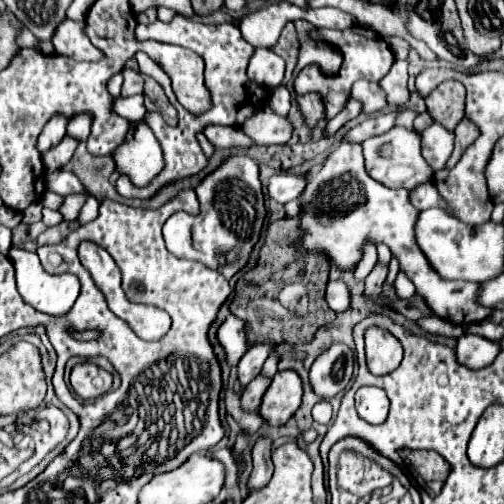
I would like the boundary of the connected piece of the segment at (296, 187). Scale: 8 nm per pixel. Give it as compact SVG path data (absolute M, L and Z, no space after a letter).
M280 172L268 180L268 196L280 204L286 204L290 200L296 200L302 194L304 186L306 186L304 176Z

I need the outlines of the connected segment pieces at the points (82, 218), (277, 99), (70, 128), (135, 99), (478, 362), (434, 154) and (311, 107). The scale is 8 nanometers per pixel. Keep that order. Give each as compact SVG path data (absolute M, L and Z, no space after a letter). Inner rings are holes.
M88 194L88 200L86 200L85 204L80 210L78 223L83 225L96 218L98 215L98 206L100 206L100 202L98 202L94 196L90 196L90 194Z
M278 86L270 90L270 106L274 108L274 112L278 114L288 114L290 110L290 92L286 90L286 86Z
M79 114L72 118L67 125L67 134L79 141L86 141L90 134L92 116Z
M132 96L128 100L120 100L116 98L114 100L114 112L120 114L122 118L126 118L128 122L134 122L134 120L140 120L140 108L144 108L144 96Z
M464 334L458 338L458 348L456 348L458 362L468 368L478 370L478 368L488 366L490 360L498 356L498 352L500 352L498 342L490 342L474 334Z
M432 124L420 136L422 136L420 144L424 160L432 166L434 172L442 170L454 148L454 134L442 128L440 124Z
M306 94L306 96L298 96L298 106L302 108L304 116L306 116L306 122L310 126L316 124L318 118L322 118L322 100L318 100L318 96L314 94Z

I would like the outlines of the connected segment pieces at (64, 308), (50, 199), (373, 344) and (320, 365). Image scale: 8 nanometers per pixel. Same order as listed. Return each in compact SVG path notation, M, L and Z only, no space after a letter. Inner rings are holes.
M11 247L10 260L14 262L14 268L16 268L18 292L30 306L34 306L40 312L48 312L48 314L66 314L72 308L72 304L76 302L78 292L80 292L80 282L72 274L60 274L60 276L48 274L42 268L38 256L34 252L26 252L22 248Z
M46 192L46 194L42 196L42 204L44 204L44 208L50 208L50 210L60 210L62 202L64 202L64 196L54 194L54 192Z
M368 328L370 338L366 346L368 354L368 368L376 376L386 376L388 372L394 372L402 362L402 346L400 342L380 328Z
M332 344L314 360L310 368L310 384L314 394L320 398L332 398L348 386L348 382L342 382L340 344Z

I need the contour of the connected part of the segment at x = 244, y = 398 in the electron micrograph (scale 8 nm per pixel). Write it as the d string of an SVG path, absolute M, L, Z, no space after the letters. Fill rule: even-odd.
M256 376L240 394L240 406L244 412L254 412L262 400L262 394L270 386L270 380L264 376Z

